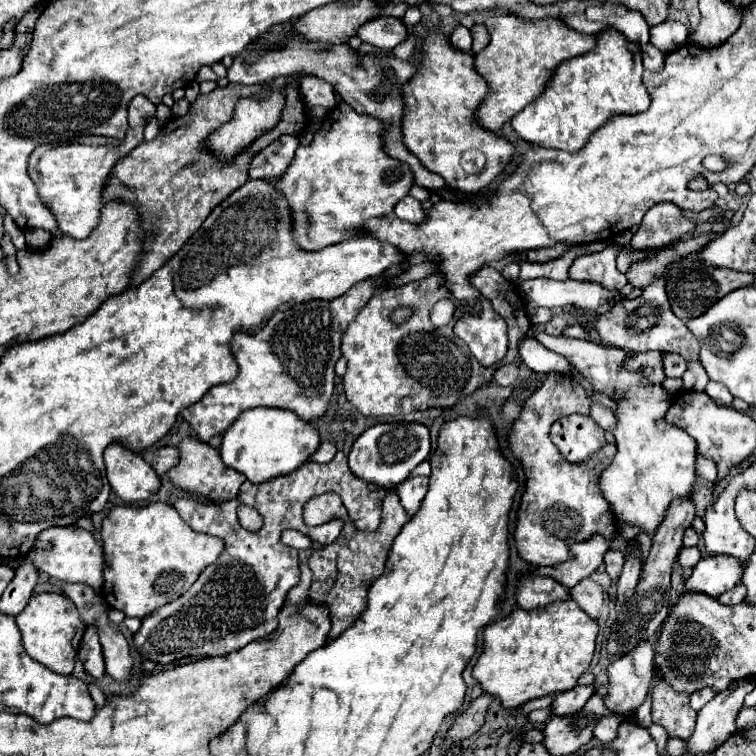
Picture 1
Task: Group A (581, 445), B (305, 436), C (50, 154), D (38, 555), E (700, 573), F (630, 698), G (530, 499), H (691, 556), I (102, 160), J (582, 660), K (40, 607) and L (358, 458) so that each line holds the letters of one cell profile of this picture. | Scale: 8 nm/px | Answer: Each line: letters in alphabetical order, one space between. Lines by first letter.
A
B
C I
D
E
F
G
H
J
K
L

